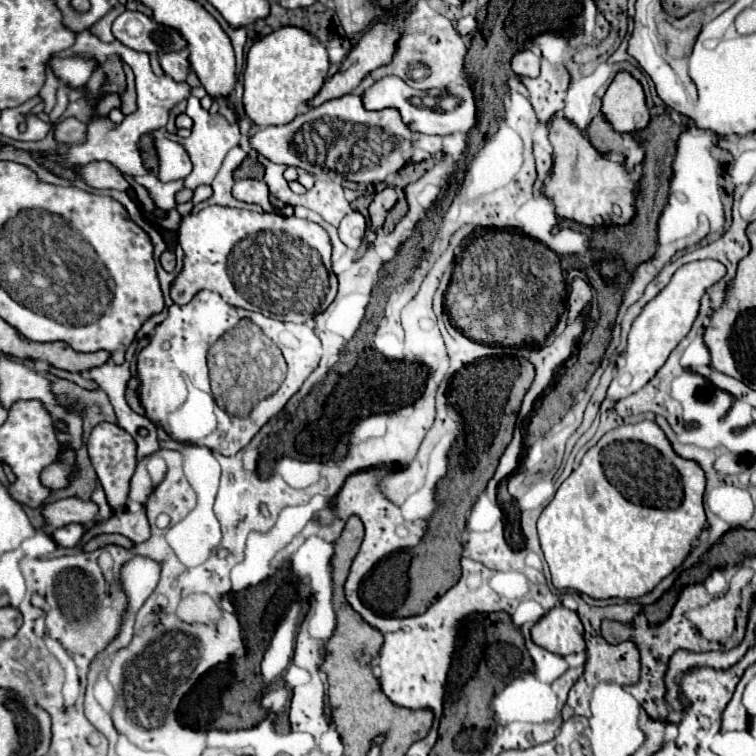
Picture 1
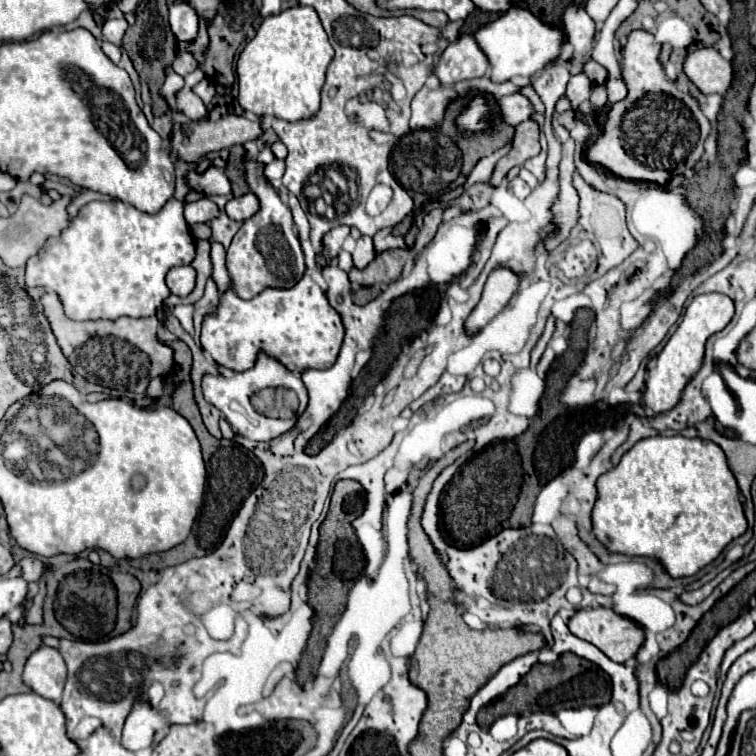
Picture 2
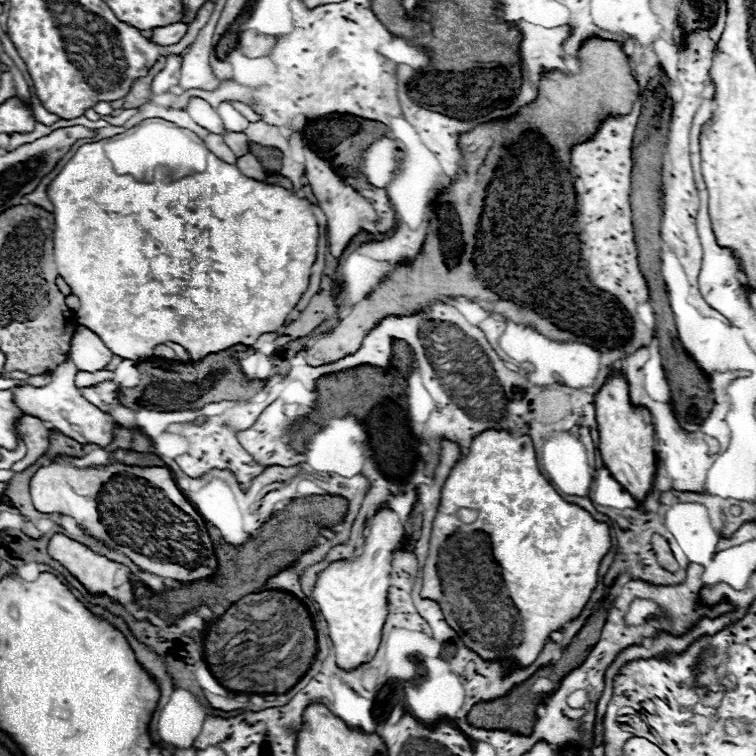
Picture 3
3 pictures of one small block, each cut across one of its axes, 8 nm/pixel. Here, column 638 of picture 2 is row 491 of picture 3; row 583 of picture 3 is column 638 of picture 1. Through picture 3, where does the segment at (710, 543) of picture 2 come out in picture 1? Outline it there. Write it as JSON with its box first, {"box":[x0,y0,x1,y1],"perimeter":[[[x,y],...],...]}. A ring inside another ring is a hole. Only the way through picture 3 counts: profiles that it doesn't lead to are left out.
{"box":[538,420,706,600],"perimeter":[[[644,420],[606,432],[600,442],[584,454],[580,466],[562,482],[554,500],[538,518],[538,536],[552,572],[552,584],[558,590],[570,588],[594,600],[630,600],[650,594],[658,582],[686,560],[704,530],[704,488],[706,474],[700,464],[678,456],[656,422]],[[588,488],[590,494],[596,494],[596,504],[604,510],[604,516],[588,516]]]}

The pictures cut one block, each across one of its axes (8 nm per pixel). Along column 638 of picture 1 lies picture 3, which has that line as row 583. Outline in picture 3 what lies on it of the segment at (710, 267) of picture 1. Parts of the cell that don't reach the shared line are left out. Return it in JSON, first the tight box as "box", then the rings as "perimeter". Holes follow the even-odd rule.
{"box":[312,504,404,670],"perimeter":[[[386,504],[366,520],[364,534],[364,546],[356,552],[356,556],[352,560],[336,560],[328,564],[328,568],[318,574],[312,590],[312,598],[320,606],[320,612],[328,624],[336,664],[344,670],[352,670],[372,660],[378,650],[384,620],[388,616],[386,594],[390,586],[392,552],[400,546],[404,528],[398,514],[390,508],[390,504]]]}

